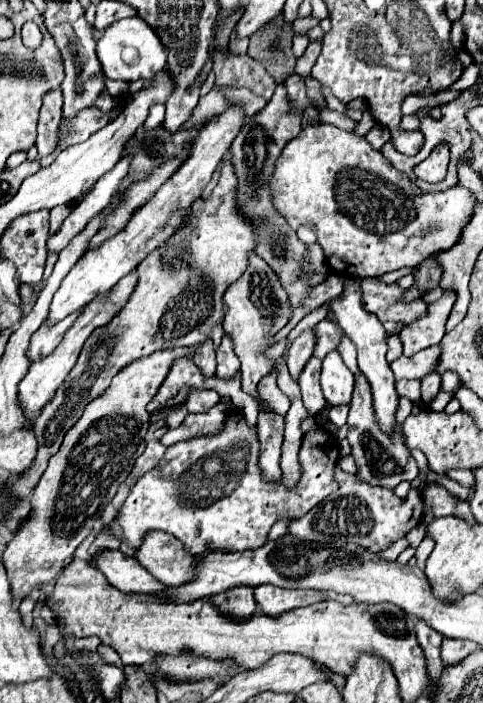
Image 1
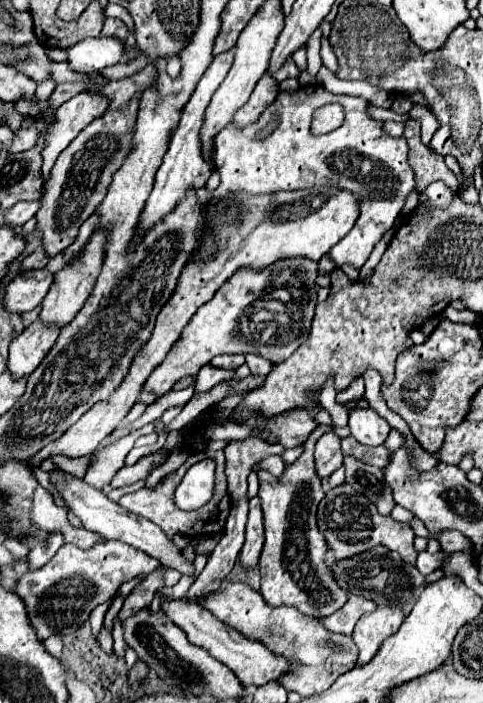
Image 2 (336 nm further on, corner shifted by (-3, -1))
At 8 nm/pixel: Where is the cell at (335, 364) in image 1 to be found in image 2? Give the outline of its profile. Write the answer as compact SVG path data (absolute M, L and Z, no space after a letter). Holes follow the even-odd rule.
M350 409L348 427L352 437L364 445L382 445L388 437L390 425L374 409Z

